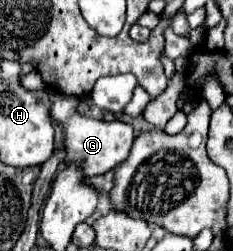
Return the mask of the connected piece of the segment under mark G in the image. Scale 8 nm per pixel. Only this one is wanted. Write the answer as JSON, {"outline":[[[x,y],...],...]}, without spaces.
{"outline":[[[57,94],[55,96],[55,106],[51,110],[51,118],[61,126],[63,130],[63,148],[65,148],[65,164],[79,164],[83,174],[95,176],[95,174],[105,174],[119,166],[131,150],[133,144],[133,126],[113,120],[97,120],[97,118],[87,118],[77,112],[77,96],[65,96]]]}

